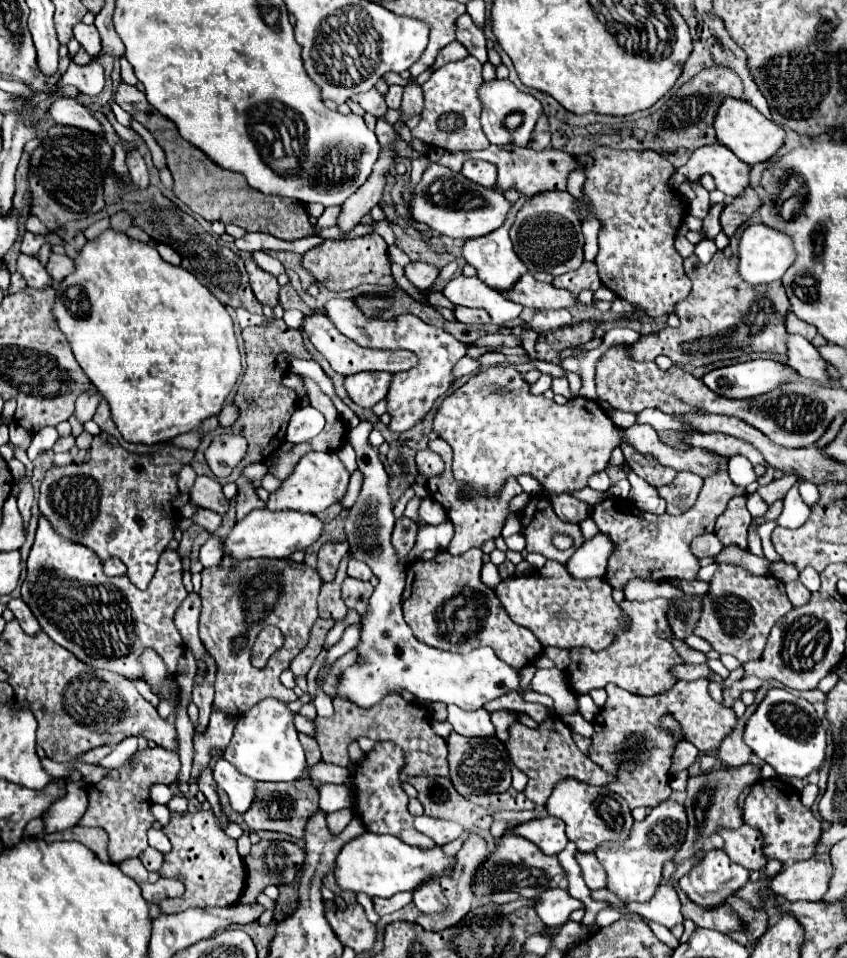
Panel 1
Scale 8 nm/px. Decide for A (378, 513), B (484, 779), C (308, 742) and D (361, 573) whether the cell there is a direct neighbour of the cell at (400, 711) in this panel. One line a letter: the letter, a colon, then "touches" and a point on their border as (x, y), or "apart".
A: touches (366, 708)
B: touches (447, 757)
C: touches (319, 748)
D: apart

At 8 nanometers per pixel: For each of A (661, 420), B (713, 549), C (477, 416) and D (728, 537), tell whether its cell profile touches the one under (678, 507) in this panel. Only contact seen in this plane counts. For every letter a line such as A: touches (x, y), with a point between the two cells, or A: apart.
A: apart
B: apart
C: touches (691, 471)
D: apart

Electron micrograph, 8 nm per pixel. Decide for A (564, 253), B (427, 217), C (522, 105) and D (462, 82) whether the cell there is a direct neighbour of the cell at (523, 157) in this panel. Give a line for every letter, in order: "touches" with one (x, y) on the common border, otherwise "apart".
A: touches (547, 190)
B: touches (449, 168)
C: touches (508, 144)
D: touches (468, 150)

